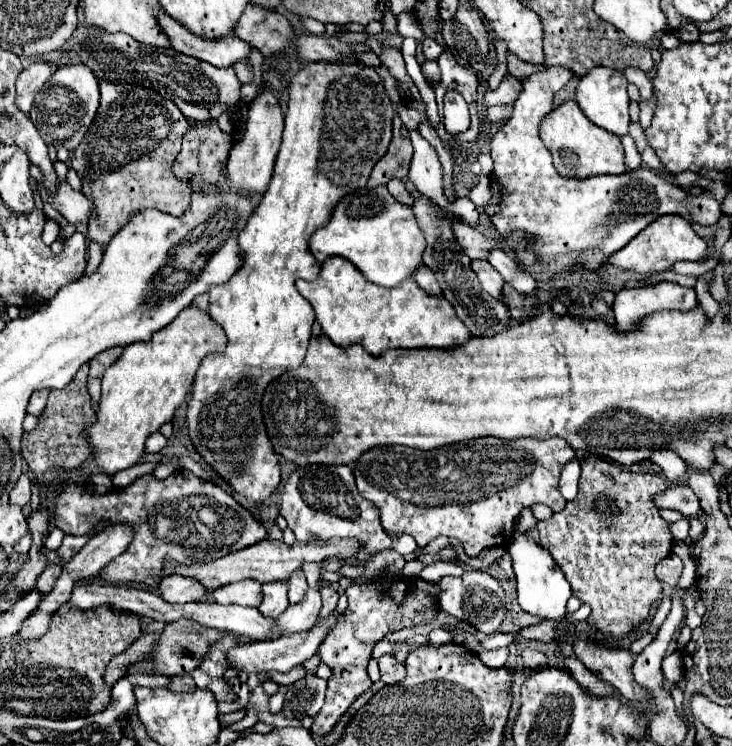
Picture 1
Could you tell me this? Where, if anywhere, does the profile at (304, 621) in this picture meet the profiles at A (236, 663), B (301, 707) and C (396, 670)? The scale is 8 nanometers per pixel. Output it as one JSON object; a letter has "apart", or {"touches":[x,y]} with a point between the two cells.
{"A":{"touches":[294,633]},"B":"apart","C":"apart"}

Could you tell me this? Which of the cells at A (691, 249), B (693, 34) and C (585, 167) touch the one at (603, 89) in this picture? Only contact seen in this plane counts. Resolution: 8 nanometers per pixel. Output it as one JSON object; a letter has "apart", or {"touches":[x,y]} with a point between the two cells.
{"A":"apart","B":"apart","C":{"touches":[591,121]}}

